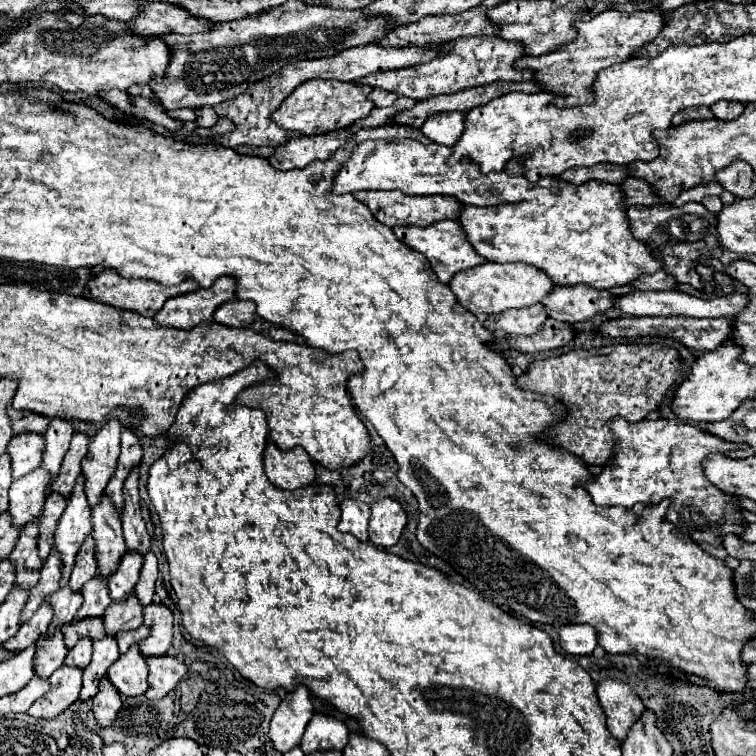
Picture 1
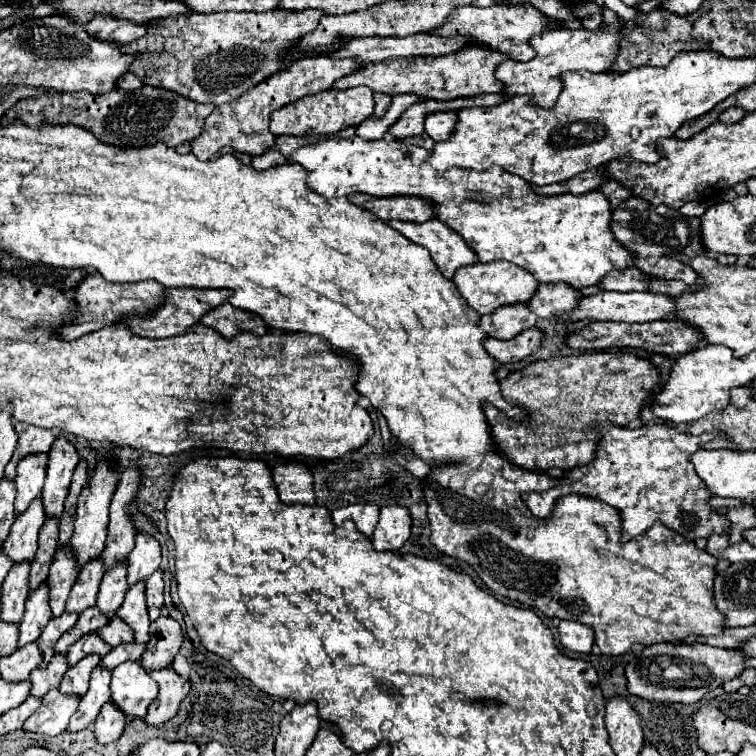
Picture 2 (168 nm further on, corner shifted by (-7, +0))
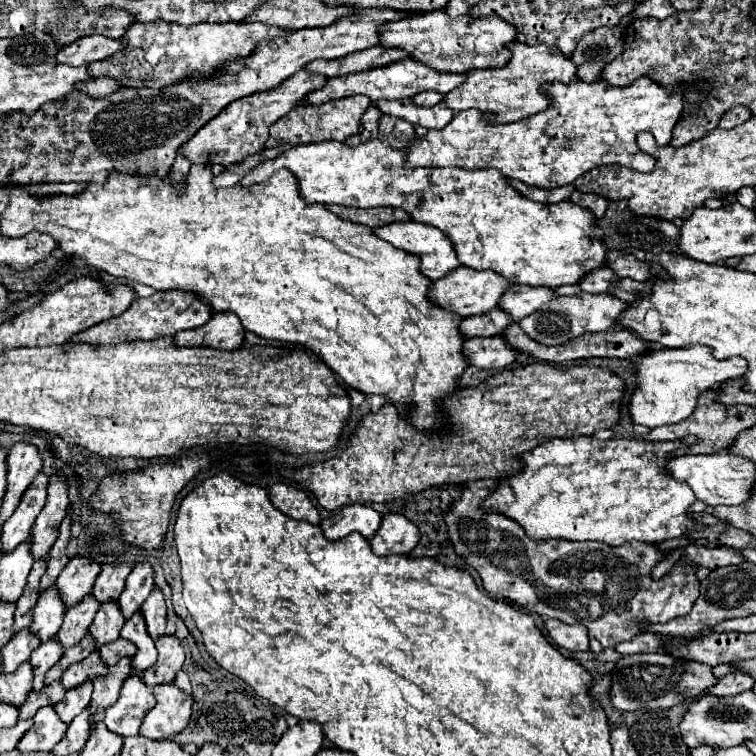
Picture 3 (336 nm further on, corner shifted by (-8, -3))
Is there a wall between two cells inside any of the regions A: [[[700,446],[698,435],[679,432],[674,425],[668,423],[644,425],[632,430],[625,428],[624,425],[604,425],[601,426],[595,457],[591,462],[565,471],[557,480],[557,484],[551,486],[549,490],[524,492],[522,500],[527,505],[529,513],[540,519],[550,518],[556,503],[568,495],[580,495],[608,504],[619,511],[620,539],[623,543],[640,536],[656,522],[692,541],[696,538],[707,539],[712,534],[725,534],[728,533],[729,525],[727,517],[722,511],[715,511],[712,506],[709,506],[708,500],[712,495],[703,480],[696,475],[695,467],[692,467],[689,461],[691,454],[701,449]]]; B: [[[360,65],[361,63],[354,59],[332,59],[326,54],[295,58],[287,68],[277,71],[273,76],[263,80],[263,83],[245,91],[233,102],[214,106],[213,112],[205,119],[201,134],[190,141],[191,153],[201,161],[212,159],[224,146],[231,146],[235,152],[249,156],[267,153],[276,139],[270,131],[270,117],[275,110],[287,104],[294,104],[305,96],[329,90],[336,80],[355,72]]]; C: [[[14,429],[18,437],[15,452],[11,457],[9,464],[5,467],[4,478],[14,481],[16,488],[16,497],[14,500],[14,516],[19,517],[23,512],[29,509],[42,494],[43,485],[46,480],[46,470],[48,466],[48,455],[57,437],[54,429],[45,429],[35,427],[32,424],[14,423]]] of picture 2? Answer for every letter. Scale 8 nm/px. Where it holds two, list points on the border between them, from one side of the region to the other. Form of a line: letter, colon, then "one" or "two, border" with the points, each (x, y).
A: one
B: one
C: two, border (47, 455), (27, 455), (17, 465), (14, 481)

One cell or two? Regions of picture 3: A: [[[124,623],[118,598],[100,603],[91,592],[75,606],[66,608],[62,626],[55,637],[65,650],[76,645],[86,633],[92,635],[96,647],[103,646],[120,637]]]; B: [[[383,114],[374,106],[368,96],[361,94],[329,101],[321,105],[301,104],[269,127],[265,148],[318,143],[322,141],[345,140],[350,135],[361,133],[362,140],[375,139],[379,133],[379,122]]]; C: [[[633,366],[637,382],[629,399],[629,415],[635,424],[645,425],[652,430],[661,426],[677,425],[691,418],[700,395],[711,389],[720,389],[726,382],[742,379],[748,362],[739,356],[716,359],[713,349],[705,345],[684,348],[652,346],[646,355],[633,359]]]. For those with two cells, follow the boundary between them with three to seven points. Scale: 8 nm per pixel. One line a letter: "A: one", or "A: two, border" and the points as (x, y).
A: two, border (101, 603), (91, 620), (91, 625), (87, 629), (89, 632)
B: two, border (371, 102), (361, 117), (360, 132)
C: one

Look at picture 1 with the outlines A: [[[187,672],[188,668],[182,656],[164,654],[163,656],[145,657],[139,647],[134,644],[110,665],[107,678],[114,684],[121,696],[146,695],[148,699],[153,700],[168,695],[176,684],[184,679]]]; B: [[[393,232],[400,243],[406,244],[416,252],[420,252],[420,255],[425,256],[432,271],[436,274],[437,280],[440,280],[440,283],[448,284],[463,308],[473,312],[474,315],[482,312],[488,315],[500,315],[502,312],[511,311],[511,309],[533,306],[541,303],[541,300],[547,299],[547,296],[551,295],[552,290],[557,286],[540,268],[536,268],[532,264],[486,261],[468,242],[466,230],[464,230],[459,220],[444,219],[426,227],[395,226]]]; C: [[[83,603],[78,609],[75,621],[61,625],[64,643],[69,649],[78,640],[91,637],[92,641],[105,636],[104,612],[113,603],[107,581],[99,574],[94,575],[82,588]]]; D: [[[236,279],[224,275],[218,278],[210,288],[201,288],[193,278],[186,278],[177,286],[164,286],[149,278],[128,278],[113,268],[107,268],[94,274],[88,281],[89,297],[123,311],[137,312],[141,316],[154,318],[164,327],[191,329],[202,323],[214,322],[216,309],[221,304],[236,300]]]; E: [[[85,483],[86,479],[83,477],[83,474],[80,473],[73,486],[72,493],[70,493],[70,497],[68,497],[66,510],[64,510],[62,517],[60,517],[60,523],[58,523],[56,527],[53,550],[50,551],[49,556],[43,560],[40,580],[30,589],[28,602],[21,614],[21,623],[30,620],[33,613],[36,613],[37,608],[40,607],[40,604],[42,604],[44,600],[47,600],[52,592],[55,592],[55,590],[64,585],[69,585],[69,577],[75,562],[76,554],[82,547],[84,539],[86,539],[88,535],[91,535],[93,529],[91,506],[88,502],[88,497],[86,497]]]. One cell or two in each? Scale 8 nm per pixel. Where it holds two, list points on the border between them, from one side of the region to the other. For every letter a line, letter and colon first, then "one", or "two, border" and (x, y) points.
A: two, border (146, 657), (145, 662), (148, 672), (145, 694)
B: two, border (486, 262), (458, 271), (448, 283)
C: two, border (102, 616), (94, 615), (75, 620)
D: two, border (199, 287), (170, 297), (155, 312), (154, 317)
E: two, border (53, 549), (59, 552), (62, 561), (60, 586)

